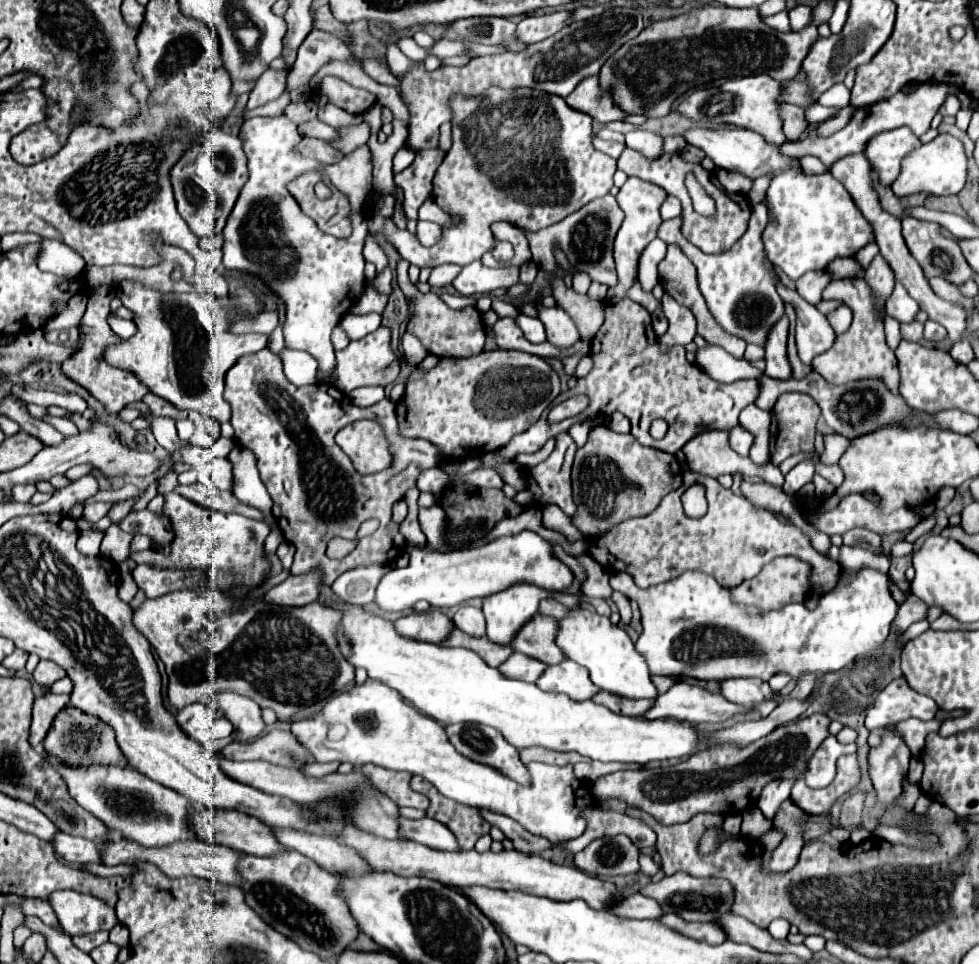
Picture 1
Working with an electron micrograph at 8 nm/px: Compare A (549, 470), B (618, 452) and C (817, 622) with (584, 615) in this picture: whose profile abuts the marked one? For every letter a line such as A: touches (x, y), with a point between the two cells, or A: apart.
A: apart
B: apart
C: touches (643, 657)

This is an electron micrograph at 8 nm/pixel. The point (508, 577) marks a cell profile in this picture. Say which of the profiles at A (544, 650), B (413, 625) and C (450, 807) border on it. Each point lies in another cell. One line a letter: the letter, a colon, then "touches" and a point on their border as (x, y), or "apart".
A: apart
B: touches (438, 608)
C: apart

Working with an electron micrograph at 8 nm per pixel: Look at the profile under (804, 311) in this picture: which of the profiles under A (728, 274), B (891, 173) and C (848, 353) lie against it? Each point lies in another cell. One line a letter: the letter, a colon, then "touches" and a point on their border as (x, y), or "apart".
A: touches (779, 294)
B: apart
C: touches (824, 351)

